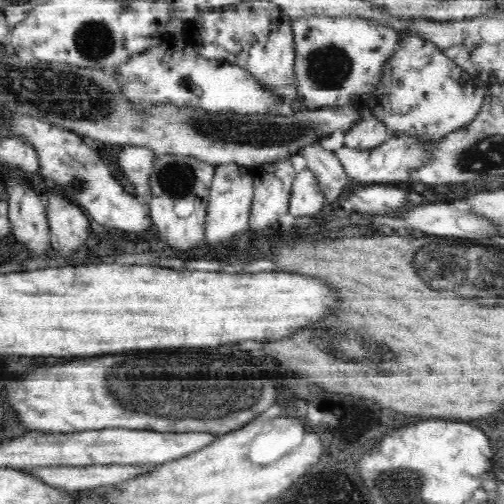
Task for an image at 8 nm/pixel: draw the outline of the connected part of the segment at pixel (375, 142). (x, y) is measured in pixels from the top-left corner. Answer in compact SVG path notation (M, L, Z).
M362 109L364 120L345 133L345 146L356 150L372 150L380 146L390 134L384 122L372 112Z

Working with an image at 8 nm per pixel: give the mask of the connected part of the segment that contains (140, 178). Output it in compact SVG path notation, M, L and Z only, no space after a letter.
M130 146L121 148L118 164L125 178L135 188L137 196L152 199L152 177L155 176L154 166L156 154L147 146Z

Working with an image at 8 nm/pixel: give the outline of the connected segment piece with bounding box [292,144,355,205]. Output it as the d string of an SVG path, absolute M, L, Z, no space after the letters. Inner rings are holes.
M314 144L312 148L299 153L292 160L292 165L297 173L307 169L314 173L326 202L330 205L355 185L347 177L336 153L326 151L320 144Z

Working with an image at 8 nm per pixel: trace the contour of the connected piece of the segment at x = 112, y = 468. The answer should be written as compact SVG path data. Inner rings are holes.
M139 464L48 466L34 468L28 473L37 476L53 487L62 487L68 492L94 491L94 488L116 486L130 478L138 478L152 466Z

